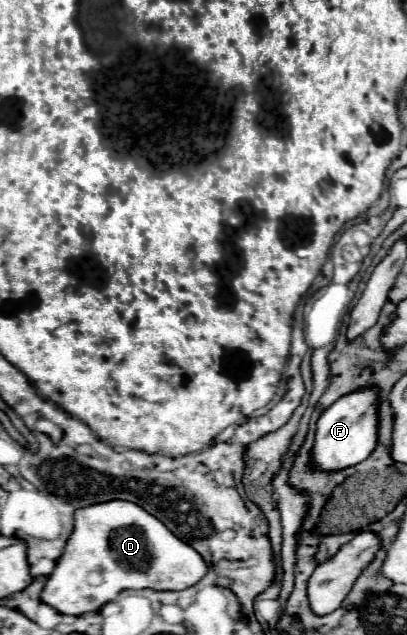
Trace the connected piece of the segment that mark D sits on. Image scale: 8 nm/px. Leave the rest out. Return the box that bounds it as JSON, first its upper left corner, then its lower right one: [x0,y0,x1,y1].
[41,501,207,615]

